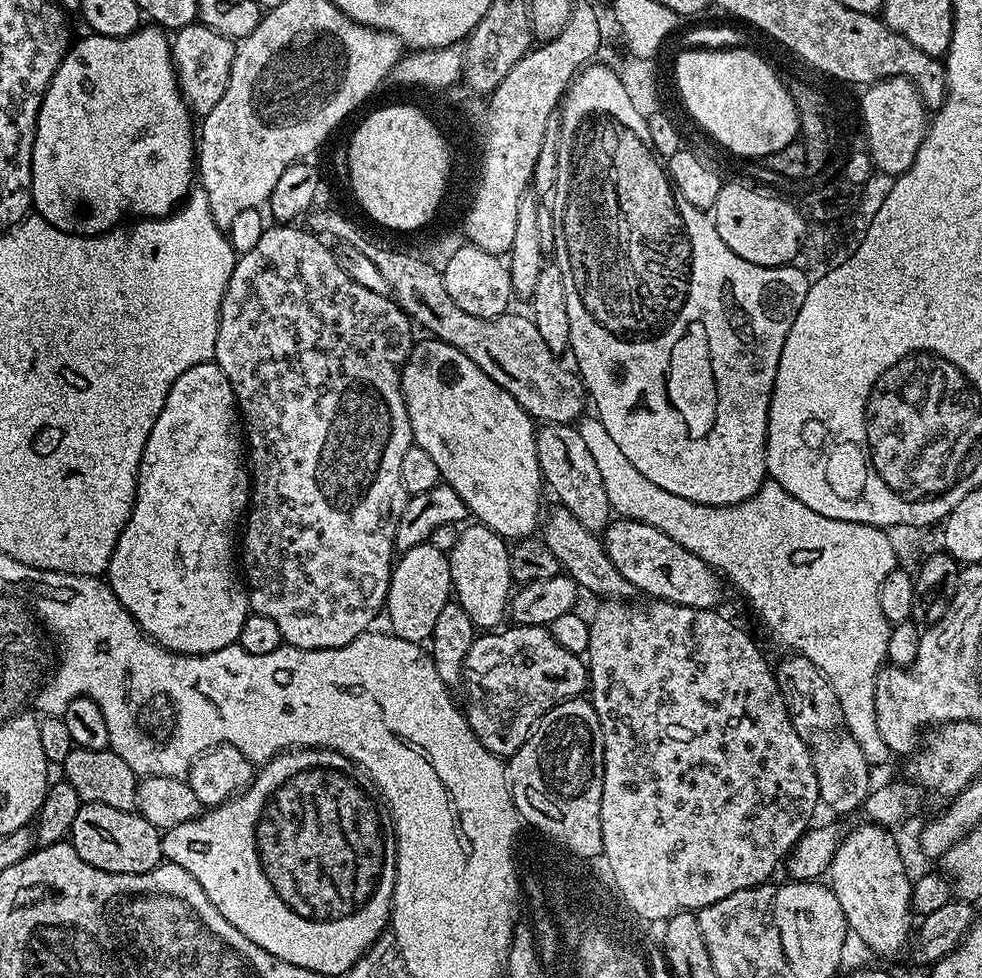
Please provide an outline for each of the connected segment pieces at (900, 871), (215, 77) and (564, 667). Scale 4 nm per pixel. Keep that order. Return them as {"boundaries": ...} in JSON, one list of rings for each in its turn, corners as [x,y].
{"boundaries":[[[[863,822],[853,832],[845,831],[832,860],[830,887],[846,914],[851,935],[880,956],[896,956],[914,932],[913,881],[904,873],[904,856],[887,827]]],[[[199,22],[175,29],[170,43],[172,66],[176,69],[176,79],[184,100],[197,117],[208,116],[210,110],[218,106],[222,94],[226,94],[226,86],[230,82],[230,70],[234,66],[236,57],[236,44],[230,38],[210,30]]],[[[516,624],[488,630],[477,635],[464,659],[462,689],[468,695],[466,715],[478,741],[499,758],[510,758],[528,741],[532,729],[555,704],[585,695],[589,687],[588,665],[579,655],[570,653],[555,641],[549,629],[542,624]]]]}

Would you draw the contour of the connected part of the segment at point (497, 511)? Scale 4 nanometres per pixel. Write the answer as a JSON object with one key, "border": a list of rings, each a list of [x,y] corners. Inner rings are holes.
{"border":[[[435,338],[425,339],[421,344],[420,341],[413,343],[412,352],[400,372],[400,385],[404,391],[415,447],[426,450],[426,454],[434,458],[441,481],[458,490],[458,498],[466,502],[469,513],[479,523],[494,530],[508,542],[531,537],[542,520],[537,425],[511,394],[492,381],[462,350]]]}

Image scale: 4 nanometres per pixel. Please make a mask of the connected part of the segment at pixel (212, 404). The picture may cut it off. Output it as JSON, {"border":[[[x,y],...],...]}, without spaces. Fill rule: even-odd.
{"border":[[[215,362],[190,366],[190,370],[186,370],[186,374],[182,374],[170,386],[170,394],[166,394],[162,414],[158,414],[158,422],[154,422],[150,438],[146,438],[146,450],[142,450],[140,473],[136,479],[136,501],[130,518],[114,546],[114,554],[110,558],[106,573],[106,582],[114,590],[118,602],[126,606],[126,610],[136,619],[140,629],[166,650],[181,652],[187,656],[205,656],[239,641],[242,622],[246,622],[250,609],[248,590],[238,571],[238,525],[247,513],[249,503],[250,468],[246,463],[246,437],[234,390],[226,374]]]}

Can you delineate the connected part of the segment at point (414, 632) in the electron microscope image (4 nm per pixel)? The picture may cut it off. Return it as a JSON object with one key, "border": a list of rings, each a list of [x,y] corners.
{"border":[[[431,542],[410,546],[410,550],[395,557],[388,583],[386,616],[388,612],[387,627],[391,635],[419,645],[431,641],[434,622],[438,622],[438,614],[453,596],[448,553],[438,550]]]}

